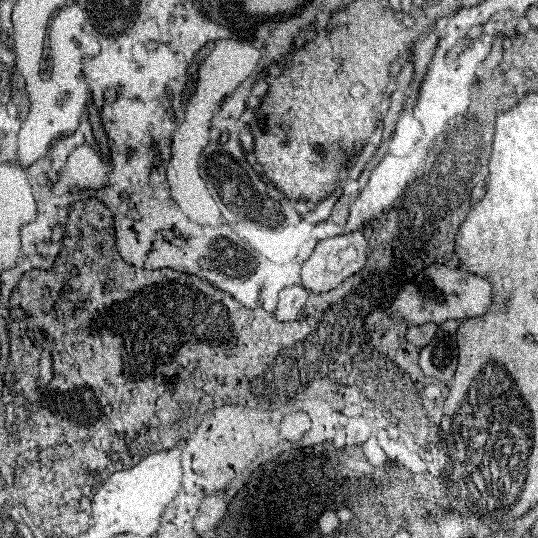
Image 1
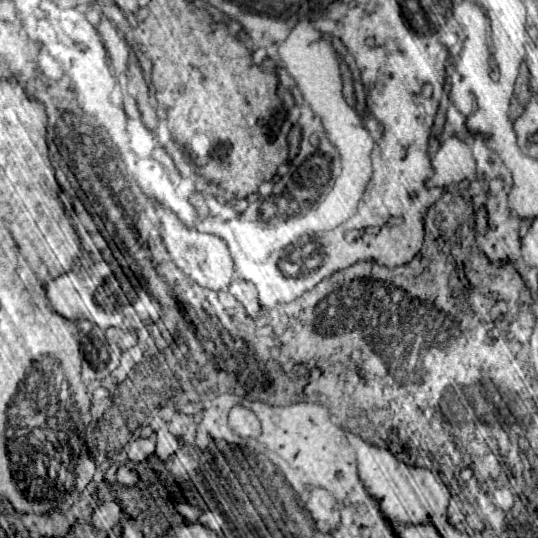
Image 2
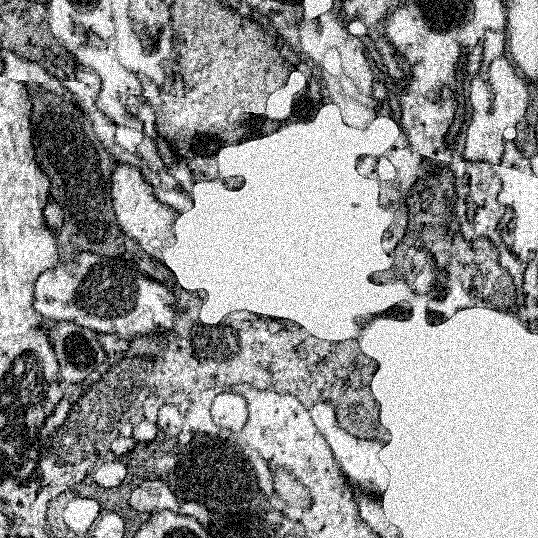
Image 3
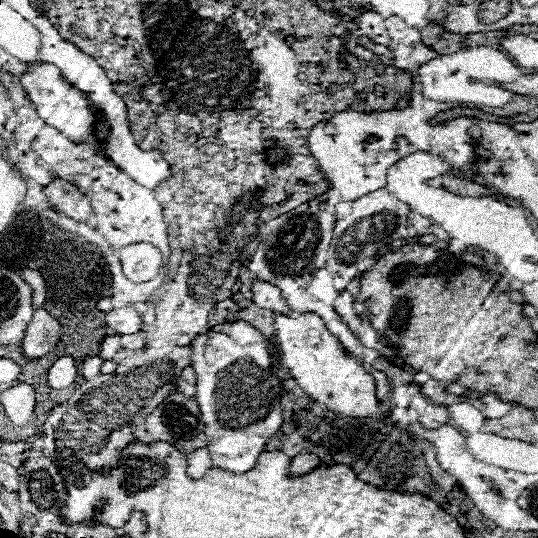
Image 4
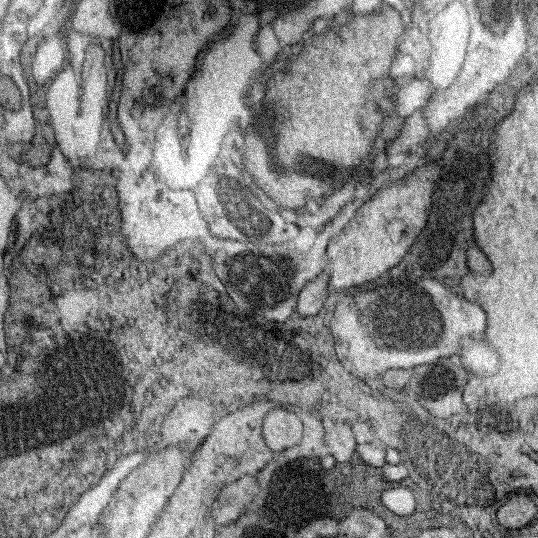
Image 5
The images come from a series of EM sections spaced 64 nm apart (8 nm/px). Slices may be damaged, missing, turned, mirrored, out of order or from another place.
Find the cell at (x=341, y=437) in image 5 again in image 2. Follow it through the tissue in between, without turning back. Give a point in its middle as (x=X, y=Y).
(x=183, y=426)

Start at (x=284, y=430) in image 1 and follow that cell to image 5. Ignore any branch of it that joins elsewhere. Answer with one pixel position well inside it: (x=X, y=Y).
(x=280, y=429)

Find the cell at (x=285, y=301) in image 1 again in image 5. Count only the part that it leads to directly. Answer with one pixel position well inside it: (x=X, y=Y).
(x=312, y=299)

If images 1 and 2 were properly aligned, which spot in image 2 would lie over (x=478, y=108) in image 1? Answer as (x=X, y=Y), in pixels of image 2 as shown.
(x=59, y=108)

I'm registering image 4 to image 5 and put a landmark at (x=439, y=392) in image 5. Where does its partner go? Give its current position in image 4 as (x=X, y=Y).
(x=168, y=420)

